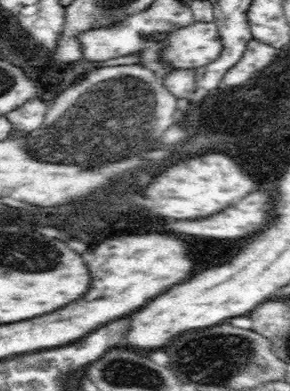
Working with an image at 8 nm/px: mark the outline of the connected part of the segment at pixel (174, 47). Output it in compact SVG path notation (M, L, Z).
M194 21L166 35L160 61L174 69L194 69L216 61L224 49L218 28L212 21Z

